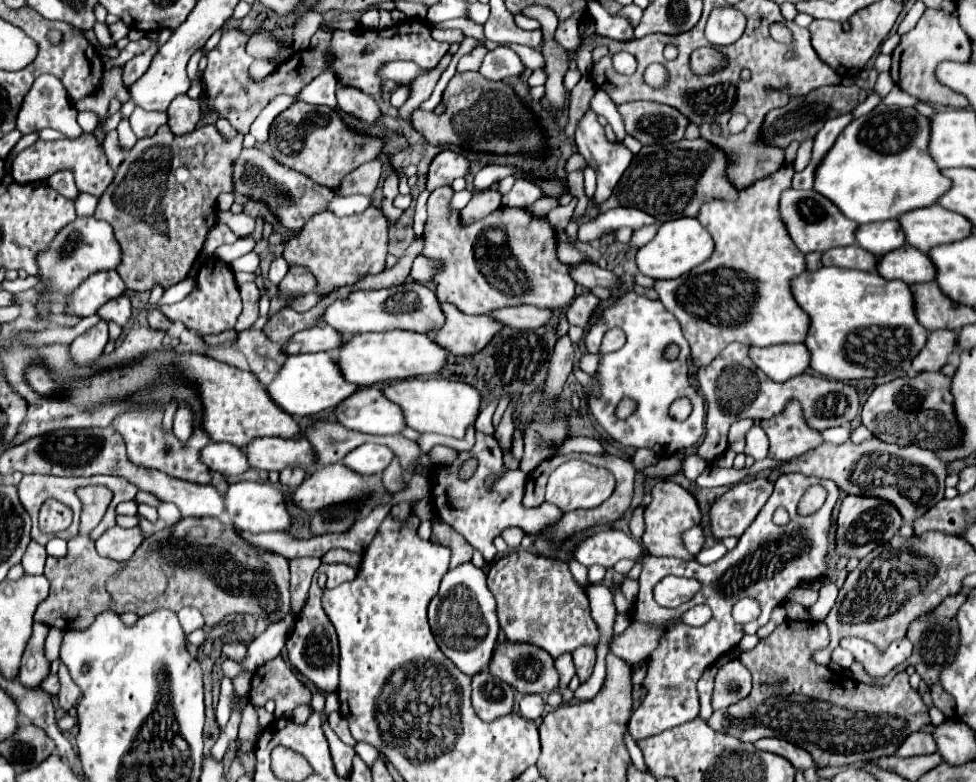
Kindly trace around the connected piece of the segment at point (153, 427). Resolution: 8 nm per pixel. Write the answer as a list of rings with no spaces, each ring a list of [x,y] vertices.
[[[154,402],[146,408],[124,410],[124,414],[118,414],[112,420],[114,430],[118,430],[126,442],[130,462],[136,466],[144,466],[144,468],[156,468],[172,478],[180,478],[180,480],[194,482],[194,484],[212,482],[212,472],[208,470],[208,466],[204,466],[204,462],[200,462],[200,450],[210,442],[210,436],[206,434],[206,430],[202,426],[194,428],[192,438],[188,438],[188,442],[184,444],[174,436],[174,432],[164,430],[162,418],[164,418],[164,406],[162,404],[158,406]]]

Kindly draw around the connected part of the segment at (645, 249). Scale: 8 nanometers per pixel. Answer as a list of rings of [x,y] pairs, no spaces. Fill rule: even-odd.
[[[676,218],[664,222],[656,238],[638,250],[636,264],[644,276],[650,276],[654,280],[672,280],[706,262],[712,252],[714,252],[712,236],[704,230],[704,226],[700,226],[696,218]]]

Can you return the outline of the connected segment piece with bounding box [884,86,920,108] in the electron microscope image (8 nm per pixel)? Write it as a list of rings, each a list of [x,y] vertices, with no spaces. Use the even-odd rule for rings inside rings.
[[[894,86],[892,88],[892,92],[884,98],[884,104],[888,104],[888,106],[916,106],[916,104],[920,104],[920,100],[918,98],[912,98],[910,94],[906,94],[904,90],[900,90],[898,86]]]

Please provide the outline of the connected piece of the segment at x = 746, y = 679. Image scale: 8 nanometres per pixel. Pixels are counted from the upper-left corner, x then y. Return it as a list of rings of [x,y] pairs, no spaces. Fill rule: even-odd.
[[[736,660],[736,666],[720,666],[714,682],[714,694],[712,694],[712,708],[728,708],[730,704],[740,702],[740,698],[746,698],[752,692],[752,674],[744,668],[740,660]]]

